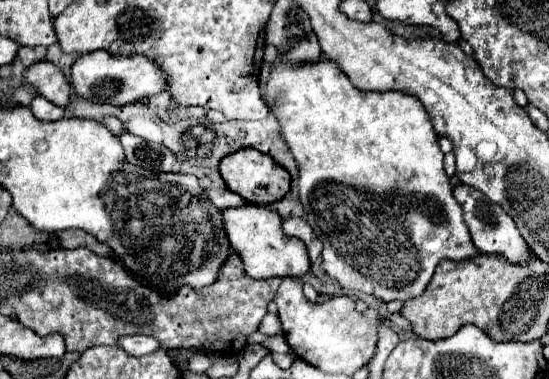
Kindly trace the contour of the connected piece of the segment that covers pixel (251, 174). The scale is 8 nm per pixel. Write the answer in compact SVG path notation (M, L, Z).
M239 150L237 154L229 154L227 158L221 160L219 172L231 192L235 192L241 198L245 198L247 202L259 204L259 206L277 202L277 200L285 198L291 190L289 172L283 166L279 166L271 156L261 154L257 150Z

